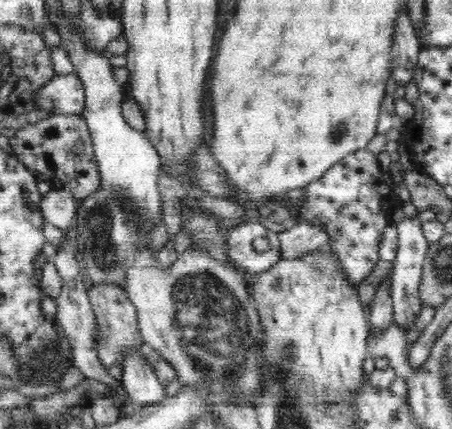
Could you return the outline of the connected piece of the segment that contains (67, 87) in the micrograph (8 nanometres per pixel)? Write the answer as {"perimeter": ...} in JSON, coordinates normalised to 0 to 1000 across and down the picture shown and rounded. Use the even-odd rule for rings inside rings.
{"perimeter":[[[164,170],[150,177],[126,177],[80,214],[82,256],[102,256],[119,268],[179,268],[188,256],[188,210],[177,182]]]}

